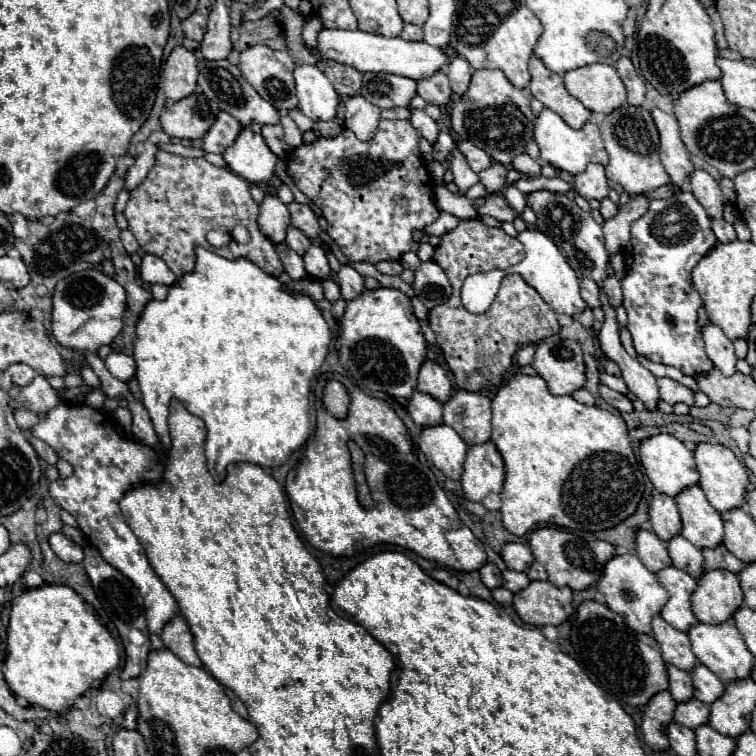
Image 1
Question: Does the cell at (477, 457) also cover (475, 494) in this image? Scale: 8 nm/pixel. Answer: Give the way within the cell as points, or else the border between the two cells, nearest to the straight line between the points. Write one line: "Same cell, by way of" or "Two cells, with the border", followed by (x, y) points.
Same cell, by way of (469, 488)

